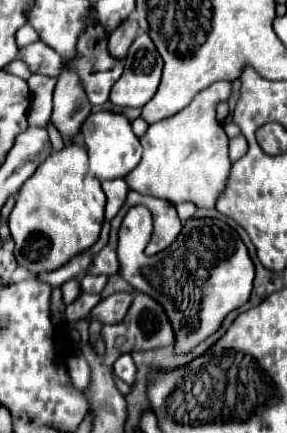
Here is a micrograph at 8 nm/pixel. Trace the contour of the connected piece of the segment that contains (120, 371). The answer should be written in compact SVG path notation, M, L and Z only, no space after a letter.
M125 353L115 361L115 375L119 379L123 379L127 385L133 385L135 383L135 373L137 373L137 367L133 363L131 354Z

